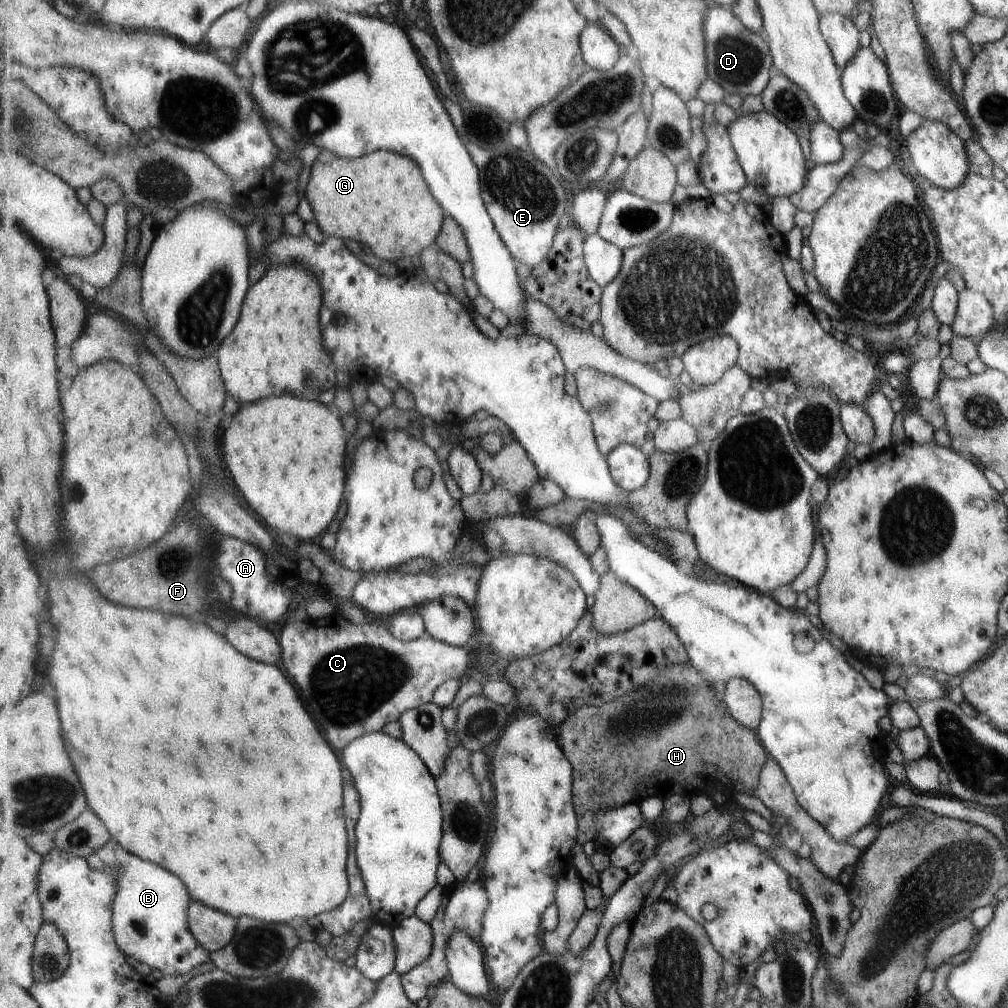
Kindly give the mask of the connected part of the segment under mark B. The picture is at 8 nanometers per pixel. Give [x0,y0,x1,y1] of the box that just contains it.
[87,839,211,976]

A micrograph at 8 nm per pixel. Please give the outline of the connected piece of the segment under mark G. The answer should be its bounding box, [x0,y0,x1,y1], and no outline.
[304,150,446,263]

